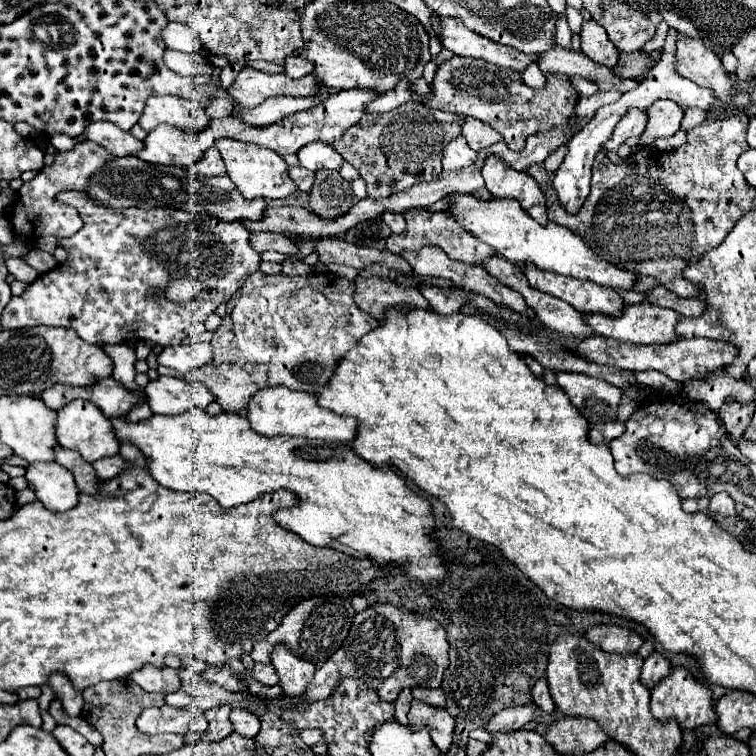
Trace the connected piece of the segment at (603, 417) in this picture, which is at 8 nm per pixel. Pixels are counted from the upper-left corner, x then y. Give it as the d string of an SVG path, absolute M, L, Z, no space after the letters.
M556 372L556 384L568 394L572 404L586 416L588 422L616 422L622 390L598 378Z

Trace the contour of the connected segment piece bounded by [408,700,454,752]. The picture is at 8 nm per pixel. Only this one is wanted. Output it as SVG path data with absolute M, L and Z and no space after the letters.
M412 700L412 708L408 714L410 724L414 724L416 728L420 726L430 726L430 736L432 742L442 750L448 752L450 744L452 744L452 732L454 732L454 720L448 714L446 708L438 708L438 706L430 706L418 700Z

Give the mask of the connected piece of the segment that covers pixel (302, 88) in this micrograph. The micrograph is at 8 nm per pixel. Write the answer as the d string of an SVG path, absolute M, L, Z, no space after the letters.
M244 68L236 82L228 88L228 94L238 102L242 108L252 108L264 102L270 96L302 96L312 98L320 90L320 78L316 74L308 74L304 78L290 78L284 72L282 74L266 74L260 70Z

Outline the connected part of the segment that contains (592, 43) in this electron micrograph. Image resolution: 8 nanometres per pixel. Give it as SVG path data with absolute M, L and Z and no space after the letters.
M588 20L588 22L582 24L580 42L582 42L582 52L590 60L604 64L608 68L612 68L618 62L618 50L610 44L606 30L598 22Z

